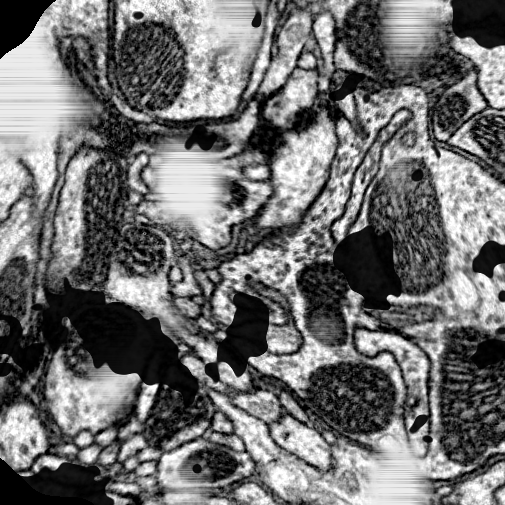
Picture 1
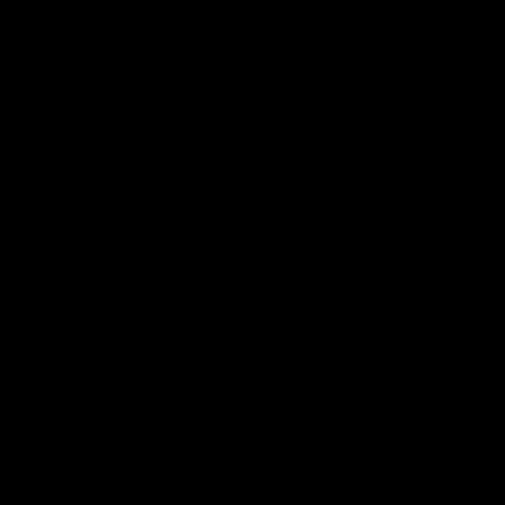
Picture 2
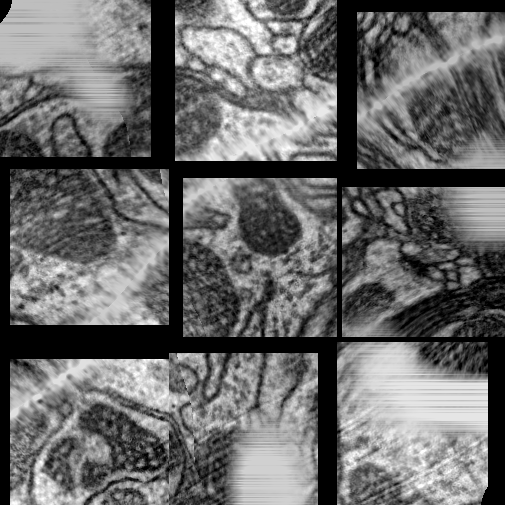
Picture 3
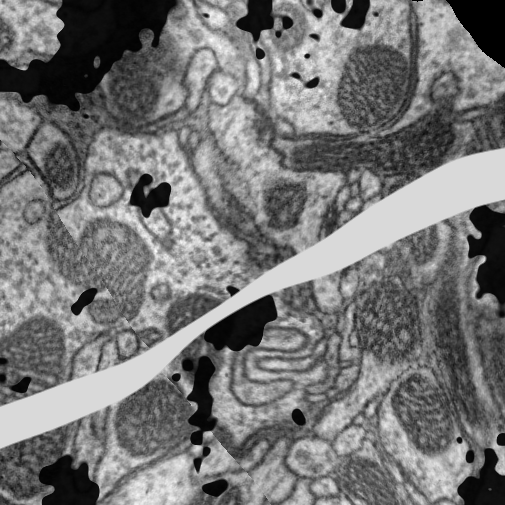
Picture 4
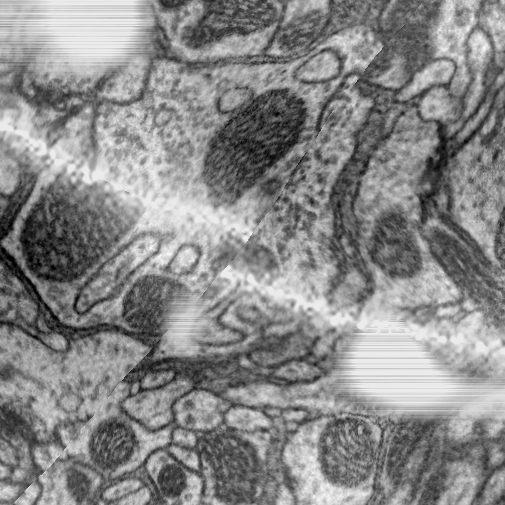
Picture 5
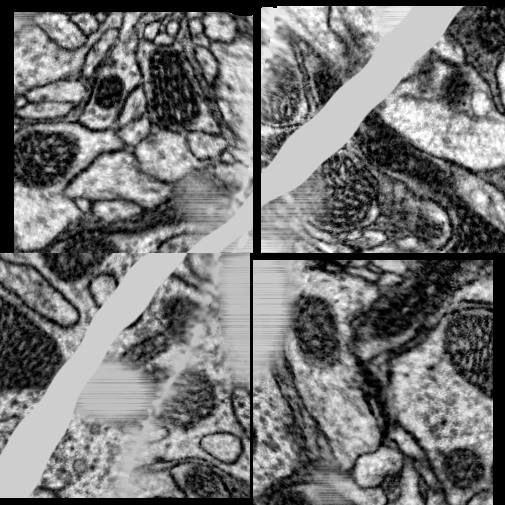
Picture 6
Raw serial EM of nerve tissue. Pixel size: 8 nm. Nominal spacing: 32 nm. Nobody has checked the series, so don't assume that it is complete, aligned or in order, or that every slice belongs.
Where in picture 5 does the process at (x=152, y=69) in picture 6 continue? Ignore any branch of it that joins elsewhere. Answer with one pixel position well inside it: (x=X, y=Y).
(x=231, y=457)

